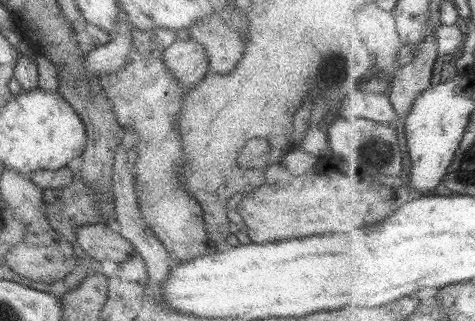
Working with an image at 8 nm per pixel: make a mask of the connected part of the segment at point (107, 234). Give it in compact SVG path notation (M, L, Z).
M91 224L76 229L77 244L91 258L109 260L117 265L132 257L134 247L117 232L103 224Z

